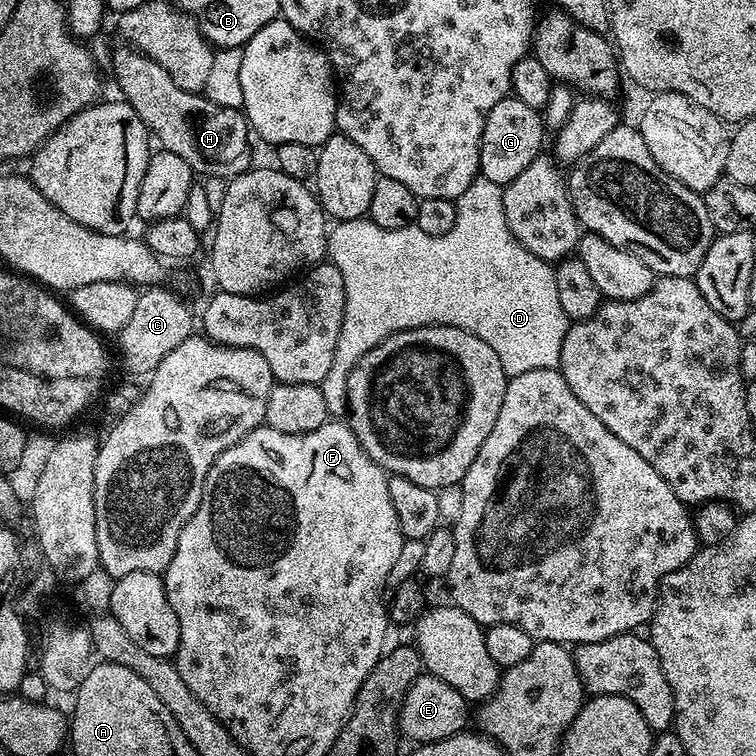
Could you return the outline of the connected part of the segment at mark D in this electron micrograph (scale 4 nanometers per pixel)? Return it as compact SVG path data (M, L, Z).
M479 176L470 184L470 189L466 190L459 197L455 205L456 221L454 222L454 226L450 226L450 230L441 236L422 234L422 230L418 230L414 226L406 228L383 228L373 222L371 218L341 220L331 225L328 234L326 256L334 266L338 266L338 270L342 274L346 302L344 303L344 317L342 318L342 334L338 334L338 346L334 346L334 362L330 362L330 370L327 372L326 378L322 378L322 382L320 383L322 399L326 401L326 410L329 417L340 418L347 413L348 379L354 370L354 366L367 352L374 350L374 346L382 343L387 336L392 336L394 333L401 332L402 330L421 328L427 324L445 324L446 326L454 326L455 328L464 328L470 334L474 334L474 338L482 338L482 342L486 342L486 346L490 346L490 350L494 350L494 354L498 354L498 362L502 362L504 375L509 378L518 374L526 374L526 370L559 369L562 342L568 333L570 321L566 310L562 310L562 305L560 305L558 299L558 282L556 281L555 267L549 261L530 254L530 250L526 250L526 246L522 246L522 242L518 242L518 238L510 230L510 226L506 222L504 191L501 185Z

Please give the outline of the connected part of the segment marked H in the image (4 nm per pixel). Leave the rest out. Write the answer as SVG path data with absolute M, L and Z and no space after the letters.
M123 47L116 48L112 52L112 72L116 75L117 86L120 87L119 95L136 111L138 118L142 118L145 128L154 137L155 143L156 140L160 143L157 145L163 151L178 154L178 158L182 158L192 167L193 173L200 175L201 172L204 176L231 178L240 176L253 167L253 137L250 135L248 118L241 109L223 108L209 100L207 95L182 90L182 86L178 86L178 82L174 82L174 78L170 78L170 74L166 74L166 70L162 70L158 62L143 56L137 48Z

